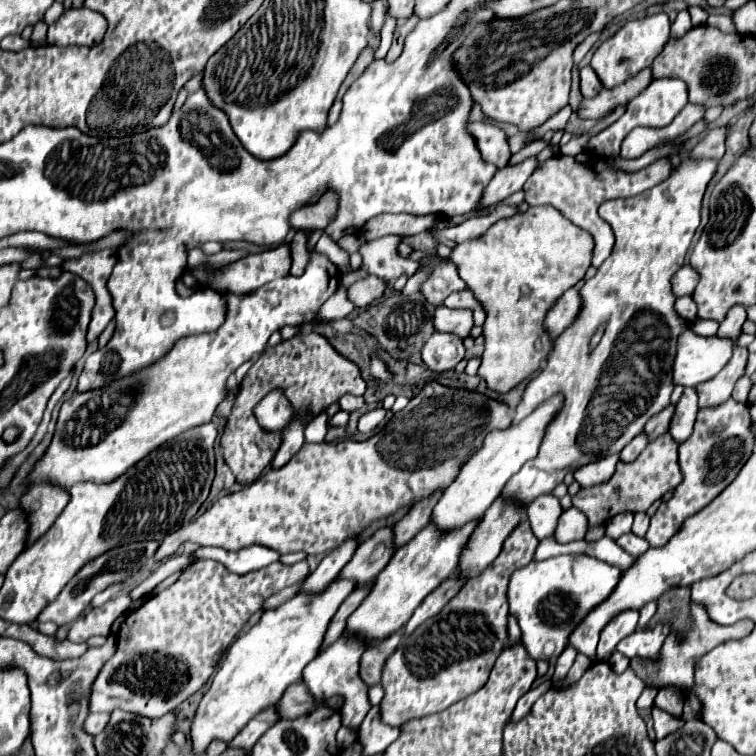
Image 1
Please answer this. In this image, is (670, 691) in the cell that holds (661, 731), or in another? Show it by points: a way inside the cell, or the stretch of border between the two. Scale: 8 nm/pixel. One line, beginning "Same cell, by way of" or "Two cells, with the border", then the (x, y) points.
Two cells, with the border (654, 707), (658, 707), (658, 709), (664, 710), (666, 711), (666, 713), (669, 713), (670, 715), (673, 715), (674, 717), (680, 719)

